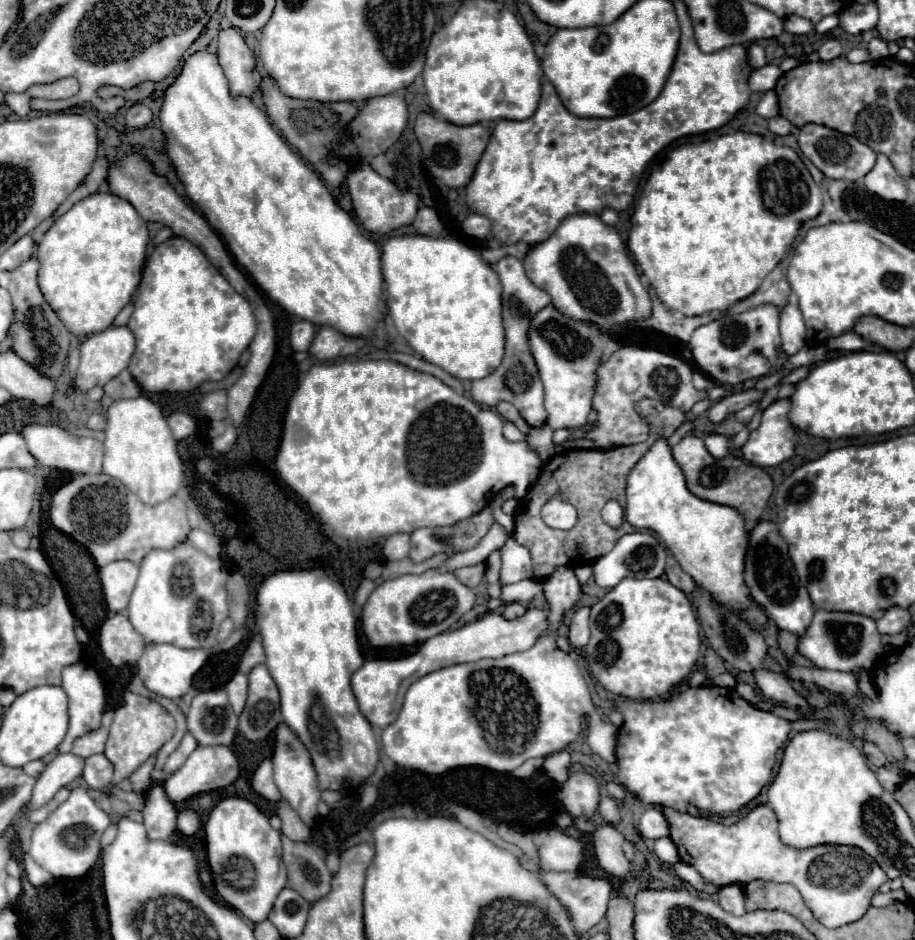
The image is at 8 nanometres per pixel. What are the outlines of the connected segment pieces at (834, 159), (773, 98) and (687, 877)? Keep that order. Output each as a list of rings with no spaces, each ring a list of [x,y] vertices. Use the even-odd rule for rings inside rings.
[[[805,124],[801,128],[799,148],[827,178],[833,180],[859,180],[875,166],[875,158],[877,158],[877,154],[857,138],[819,124]]]
[[[773,90],[765,92],[759,100],[759,104],[755,106],[755,112],[761,116],[761,118],[773,118],[779,114],[779,106],[777,106],[777,94]]]
[[[677,862],[677,864],[673,866],[673,870],[675,870],[675,874],[677,874],[683,882],[689,882],[695,890],[701,890],[701,892],[707,892],[707,894],[717,892],[717,888],[715,888],[715,886],[711,886],[711,884],[705,884],[705,882],[703,882],[703,878],[699,876],[699,872],[697,872],[693,866],[683,864],[683,862]]]

